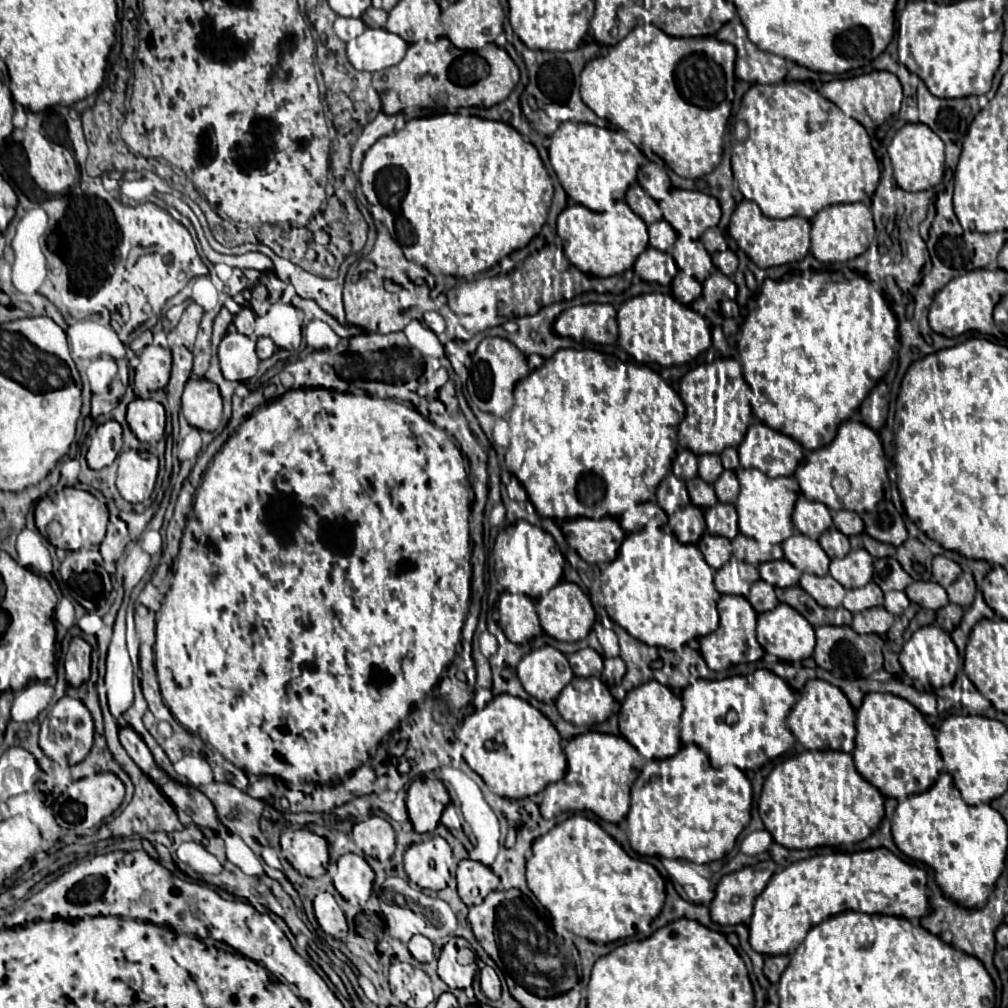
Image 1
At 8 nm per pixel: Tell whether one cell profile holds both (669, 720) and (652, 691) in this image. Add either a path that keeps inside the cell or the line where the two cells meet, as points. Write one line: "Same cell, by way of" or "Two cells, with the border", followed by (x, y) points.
Same cell, by way of (664, 714)

